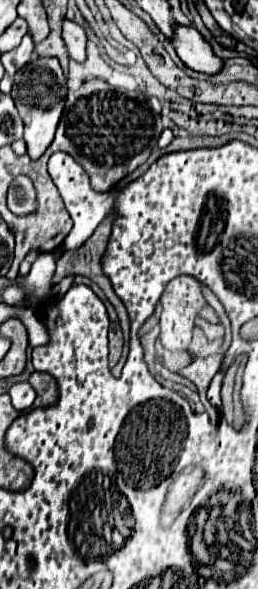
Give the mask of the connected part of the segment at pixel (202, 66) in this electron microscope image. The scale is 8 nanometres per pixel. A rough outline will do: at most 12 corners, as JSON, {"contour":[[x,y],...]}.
{"contour":[[175,25],[171,43],[185,67],[217,75],[223,61],[193,27]]}

